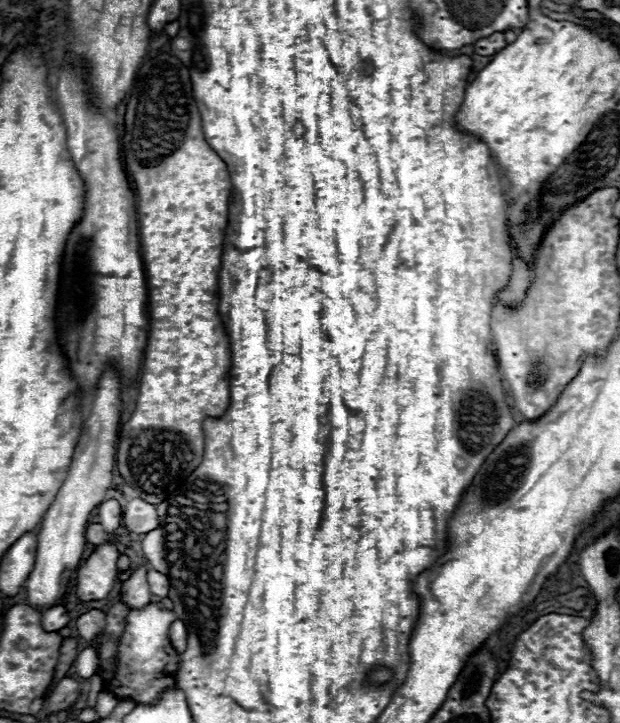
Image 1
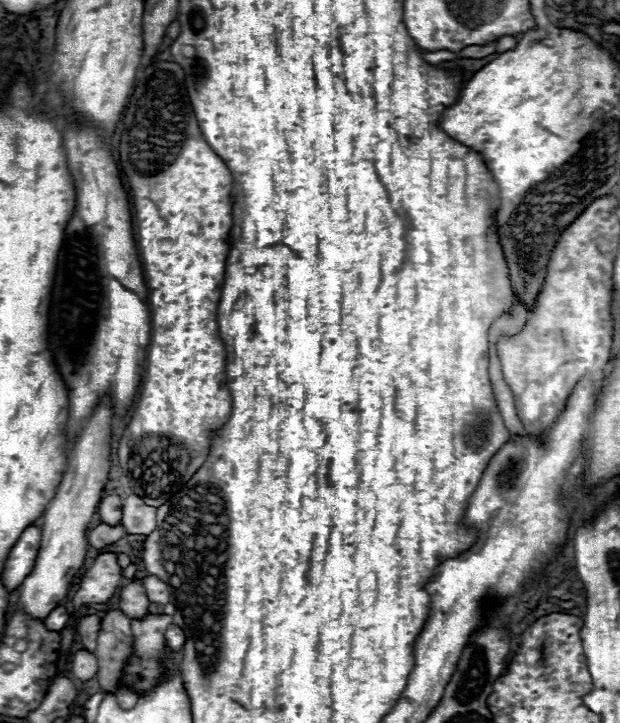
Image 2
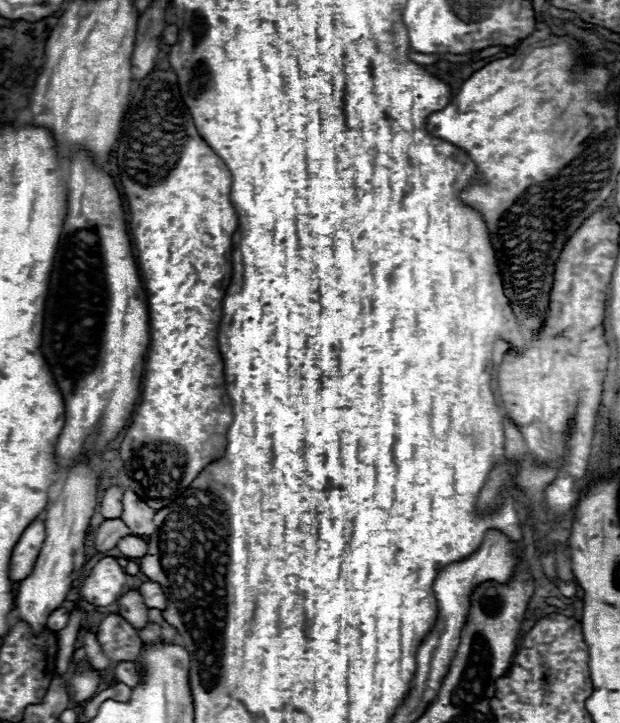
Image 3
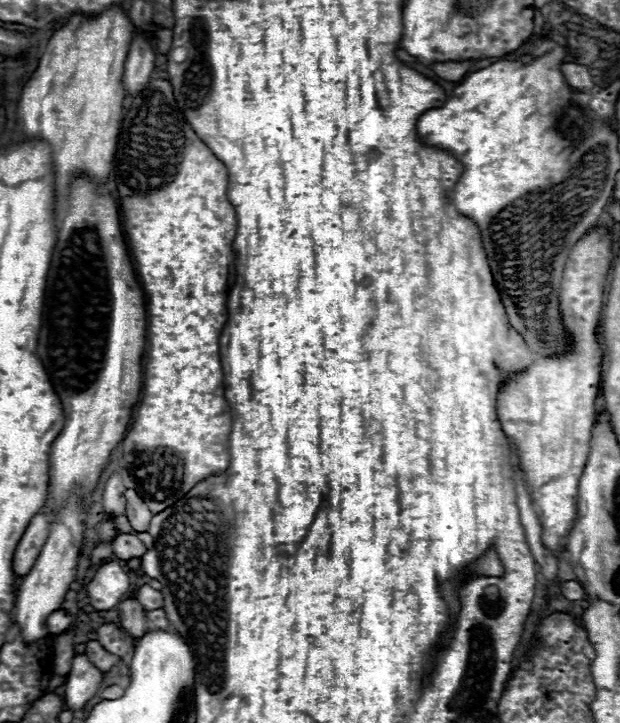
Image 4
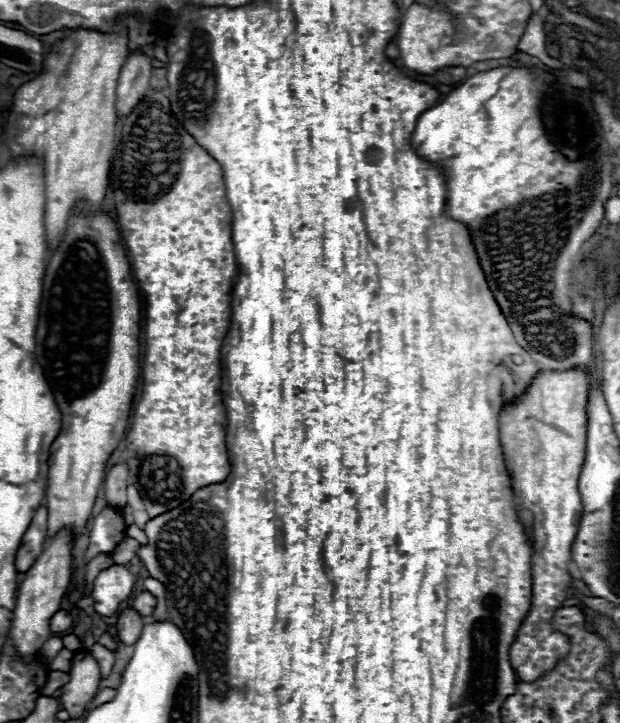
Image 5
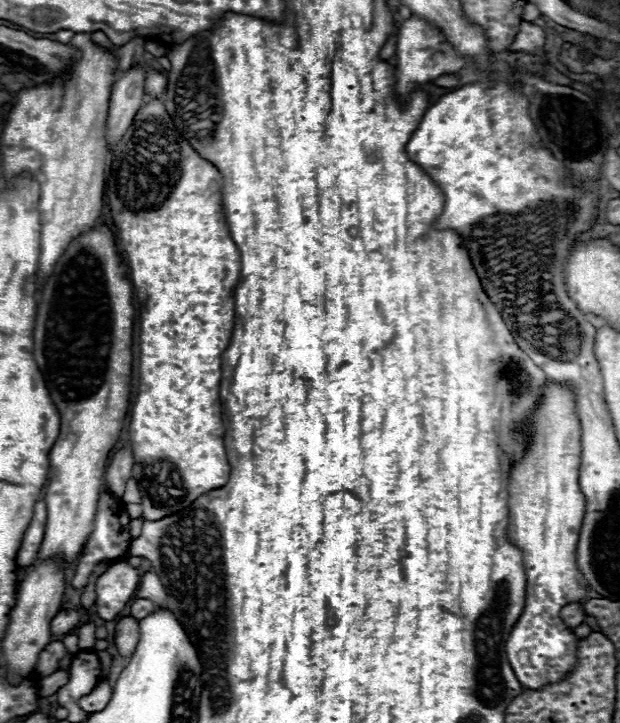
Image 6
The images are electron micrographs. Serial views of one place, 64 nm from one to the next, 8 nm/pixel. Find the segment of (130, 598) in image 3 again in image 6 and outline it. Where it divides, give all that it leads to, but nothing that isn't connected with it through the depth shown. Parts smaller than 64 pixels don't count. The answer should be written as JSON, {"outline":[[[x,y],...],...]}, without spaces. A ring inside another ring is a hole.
{"outline":[[[122,616],[114,630],[114,642],[122,656],[132,654],[138,644],[138,620],[132,616]]]}

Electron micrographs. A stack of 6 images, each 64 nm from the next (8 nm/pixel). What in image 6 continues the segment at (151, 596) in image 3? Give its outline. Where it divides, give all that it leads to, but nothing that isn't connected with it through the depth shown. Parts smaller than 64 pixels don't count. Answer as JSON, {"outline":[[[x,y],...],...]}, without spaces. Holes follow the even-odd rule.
{"outline":[[[136,598],[134,602],[132,602],[132,606],[130,606],[130,614],[136,618],[136,620],[142,620],[142,618],[146,618],[148,614],[152,614],[154,612],[154,604],[150,602],[150,600],[146,600],[146,598]]]}

